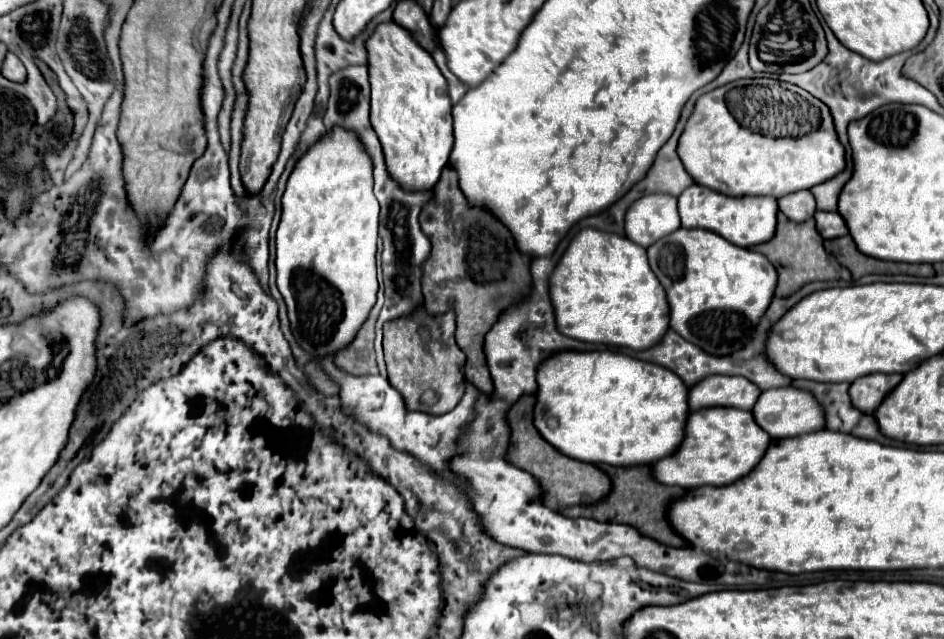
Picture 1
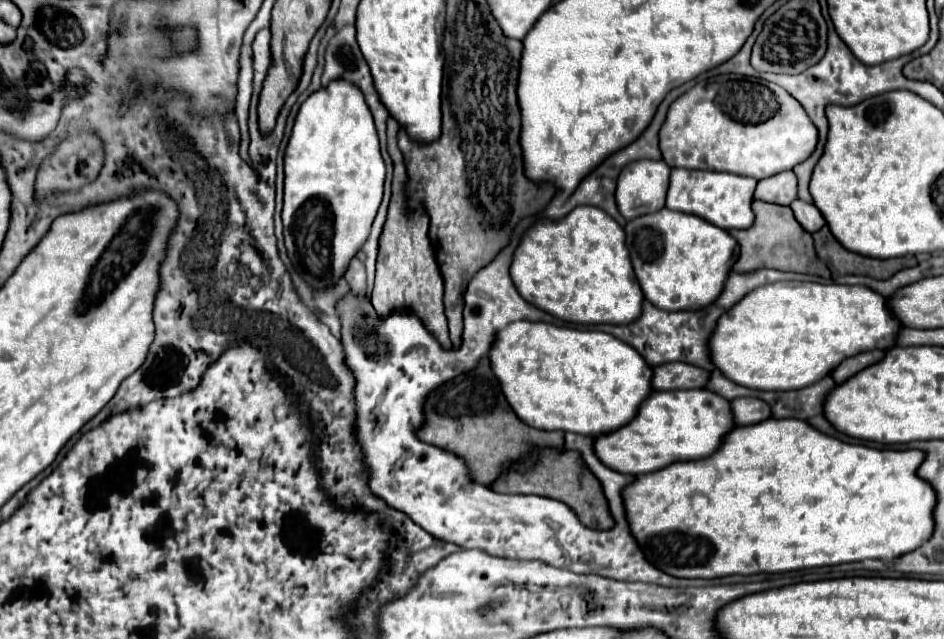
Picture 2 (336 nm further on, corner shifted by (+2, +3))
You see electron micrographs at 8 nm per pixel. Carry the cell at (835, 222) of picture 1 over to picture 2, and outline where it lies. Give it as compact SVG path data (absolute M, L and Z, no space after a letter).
M794 200L792 204L790 204L790 208L794 210L794 214L796 214L796 220L800 222L800 226L806 230L806 232L818 232L824 224L826 224L826 220L824 220L824 216L820 214L820 210L814 206L814 204L808 204L808 202L802 202L802 200Z

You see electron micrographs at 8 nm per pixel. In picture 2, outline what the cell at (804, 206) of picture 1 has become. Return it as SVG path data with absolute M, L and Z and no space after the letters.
M788 170L782 174L774 174L774 178L760 180L756 186L754 198L772 202L772 204L780 204L780 206L790 206L798 198L796 174Z

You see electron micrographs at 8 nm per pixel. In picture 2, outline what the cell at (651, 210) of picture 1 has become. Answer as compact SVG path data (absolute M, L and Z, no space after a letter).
M638 160L618 176L616 204L626 220L654 214L664 208L670 166L662 160Z

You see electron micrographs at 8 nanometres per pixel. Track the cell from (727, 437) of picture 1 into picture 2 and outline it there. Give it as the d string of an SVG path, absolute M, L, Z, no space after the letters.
M712 390L652 392L650 398L642 402L636 418L626 424L626 428L598 436L594 440L594 450L598 458L602 458L602 462L612 470L640 476L658 472L672 462L712 456L722 446L724 436L734 430L734 426L736 422L730 400Z

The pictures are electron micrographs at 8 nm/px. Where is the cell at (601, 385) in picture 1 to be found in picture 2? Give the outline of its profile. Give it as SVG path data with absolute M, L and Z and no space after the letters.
M512 322L498 332L494 350L490 350L490 362L502 392L518 418L528 426L548 432L562 430L590 438L610 434L612 430L630 424L630 420L636 418L642 400L654 392L654 370L646 366L646 360L632 346L626 346L604 332L576 330L546 322Z

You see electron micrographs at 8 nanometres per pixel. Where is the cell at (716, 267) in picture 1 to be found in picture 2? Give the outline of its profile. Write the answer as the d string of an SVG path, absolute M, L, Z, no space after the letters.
M668 208L630 220L624 232L632 266L646 300L670 312L708 308L722 294L726 278L740 254L738 242L722 228L698 216Z

